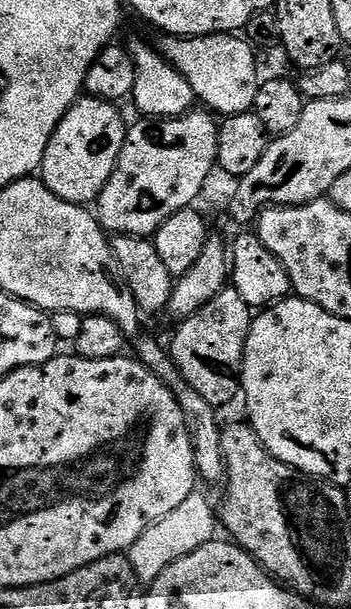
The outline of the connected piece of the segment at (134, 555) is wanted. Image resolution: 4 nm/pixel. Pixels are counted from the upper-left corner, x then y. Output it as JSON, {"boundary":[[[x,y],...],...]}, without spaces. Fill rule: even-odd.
{"boundary":[[[195,492],[188,496],[168,516],[164,516],[156,524],[152,524],[132,544],[128,551],[128,557],[136,576],[143,584],[155,582],[157,578],[167,570],[176,560],[196,552],[204,544],[215,541],[214,526],[216,530],[216,510],[210,507],[210,502],[201,492]]]}

